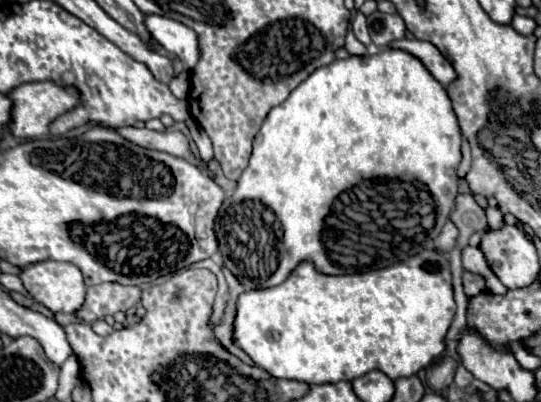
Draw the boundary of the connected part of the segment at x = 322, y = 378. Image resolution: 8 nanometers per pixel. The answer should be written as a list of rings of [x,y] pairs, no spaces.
[[[423,250],[389,268],[349,276],[325,276],[313,270],[311,262],[301,262],[283,284],[241,294],[237,302],[235,340],[255,364],[275,378],[327,384],[341,380],[351,382],[371,370],[381,370],[391,380],[397,380],[417,374],[427,368],[433,358],[441,356],[455,310],[451,264],[447,256],[437,250]]]

